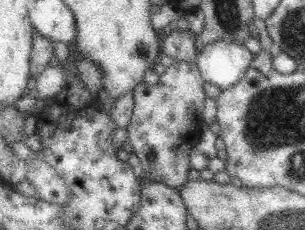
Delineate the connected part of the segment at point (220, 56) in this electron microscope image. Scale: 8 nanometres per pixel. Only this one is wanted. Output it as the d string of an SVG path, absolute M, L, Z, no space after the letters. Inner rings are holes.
M214 41L198 50L194 63L203 81L222 91L245 76L252 57L244 45Z

